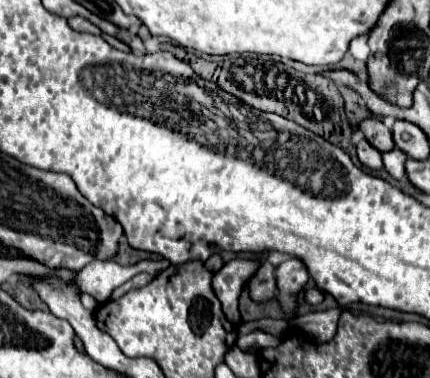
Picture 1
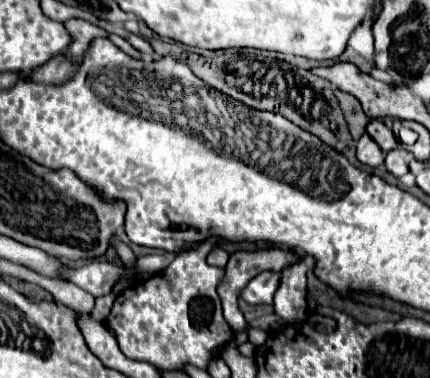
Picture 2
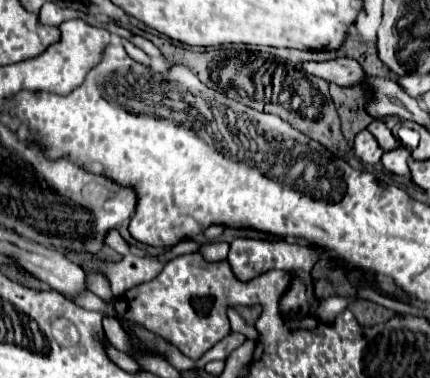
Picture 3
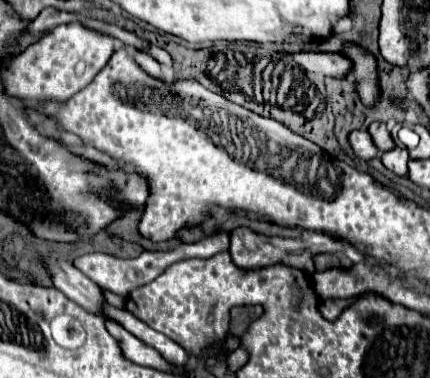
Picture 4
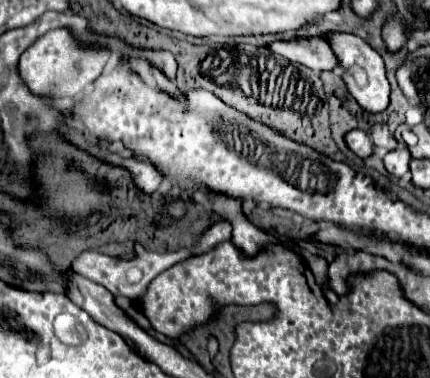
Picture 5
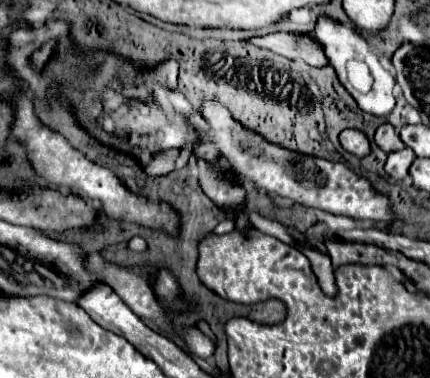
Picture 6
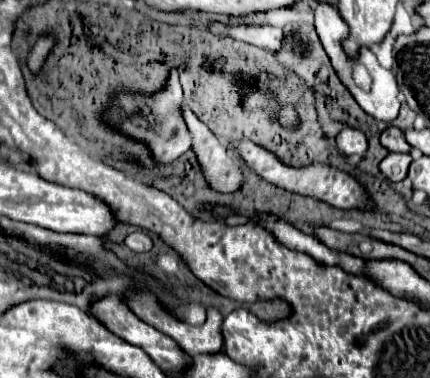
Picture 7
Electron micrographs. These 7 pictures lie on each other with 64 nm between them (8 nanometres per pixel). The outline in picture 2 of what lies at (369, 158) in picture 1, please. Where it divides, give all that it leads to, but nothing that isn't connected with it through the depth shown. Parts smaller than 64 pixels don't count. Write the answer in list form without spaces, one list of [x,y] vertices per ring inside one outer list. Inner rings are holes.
[[[362,134],[362,138],[358,140],[356,156],[362,164],[372,166],[372,168],[378,168],[378,166],[384,164],[384,152],[380,150],[380,146],[368,134]]]

